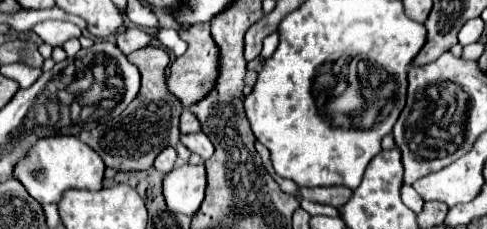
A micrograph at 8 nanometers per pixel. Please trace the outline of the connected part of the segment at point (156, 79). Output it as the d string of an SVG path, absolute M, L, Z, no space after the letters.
M147 45L129 55L141 71L141 89L133 103L117 119L95 127L93 131L83 131L79 139L87 143L107 167L117 171L145 171L153 165L157 153L165 147L173 147L179 141L179 115L183 111L181 103L167 91L165 67L169 65L169 53L161 47Z

